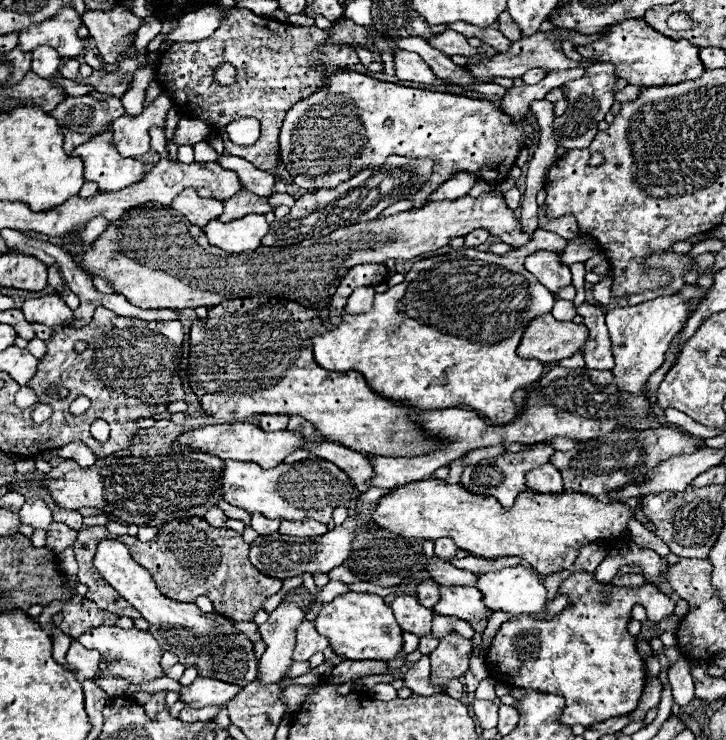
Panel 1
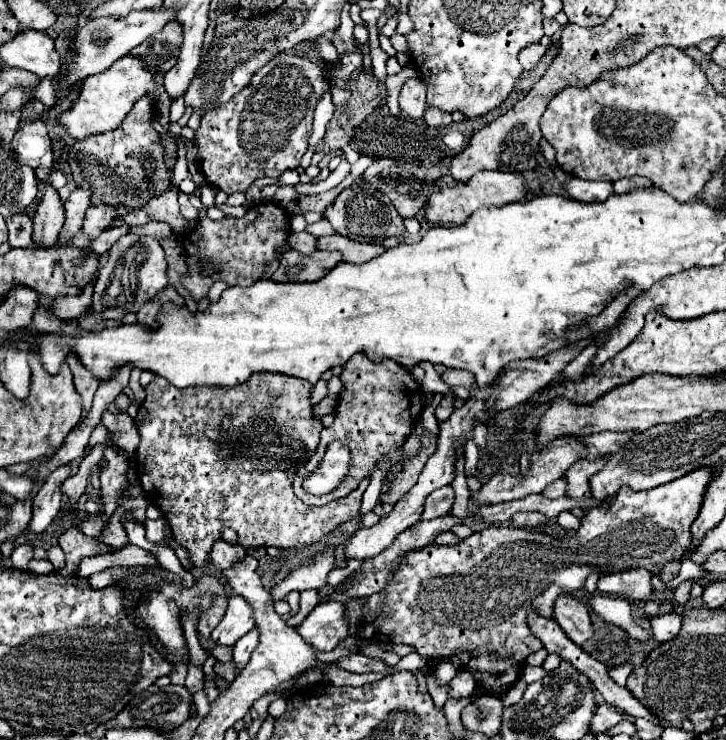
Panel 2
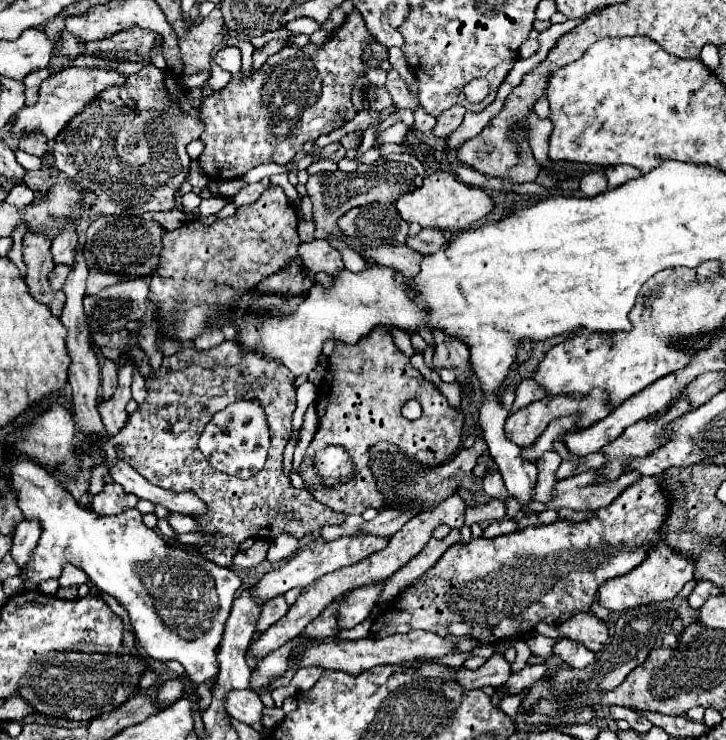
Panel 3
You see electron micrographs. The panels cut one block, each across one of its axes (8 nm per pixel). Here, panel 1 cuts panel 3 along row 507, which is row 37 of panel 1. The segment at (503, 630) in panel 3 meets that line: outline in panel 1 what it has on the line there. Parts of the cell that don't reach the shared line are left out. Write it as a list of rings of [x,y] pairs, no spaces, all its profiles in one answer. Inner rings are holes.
[[[624,20],[614,24],[608,30],[608,36],[596,40],[588,46],[576,48],[584,58],[592,58],[598,62],[612,62],[616,66],[616,76],[626,78],[628,84],[636,84],[640,88],[648,86],[670,86],[686,80],[700,78],[706,68],[698,58],[698,48],[688,40],[672,40],[664,34],[652,30],[644,20]]]

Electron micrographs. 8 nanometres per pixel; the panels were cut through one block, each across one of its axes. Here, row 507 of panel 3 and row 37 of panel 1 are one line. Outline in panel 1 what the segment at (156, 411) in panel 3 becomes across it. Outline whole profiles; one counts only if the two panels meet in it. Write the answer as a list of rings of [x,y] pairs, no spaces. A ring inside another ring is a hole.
[[[218,6],[226,12],[226,20],[208,38],[188,44],[172,44],[170,50],[158,54],[156,82],[164,86],[174,100],[176,110],[182,118],[206,120],[212,130],[220,132],[224,142],[224,154],[244,158],[256,168],[276,174],[278,162],[278,134],[284,114],[312,92],[320,90],[326,80],[322,72],[312,70],[316,58],[322,66],[352,66],[358,64],[356,50],[348,46],[324,46],[320,52],[316,46],[324,44],[324,30],[310,26],[282,24],[268,16],[258,16],[248,8]],[[220,64],[232,64],[238,74],[234,84],[220,86],[214,82],[214,70]],[[238,118],[258,118],[262,136],[252,146],[238,146],[226,134],[226,124]]]

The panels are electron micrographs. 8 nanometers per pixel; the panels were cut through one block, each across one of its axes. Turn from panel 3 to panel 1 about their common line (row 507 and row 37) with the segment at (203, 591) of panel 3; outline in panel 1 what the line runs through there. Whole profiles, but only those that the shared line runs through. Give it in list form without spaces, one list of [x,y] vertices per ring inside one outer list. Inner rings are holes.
[[[62,10],[58,18],[42,22],[40,26],[28,26],[18,38],[22,52],[32,52],[38,46],[54,48],[62,58],[74,58],[84,52],[86,42],[78,36],[80,16],[76,10]]]

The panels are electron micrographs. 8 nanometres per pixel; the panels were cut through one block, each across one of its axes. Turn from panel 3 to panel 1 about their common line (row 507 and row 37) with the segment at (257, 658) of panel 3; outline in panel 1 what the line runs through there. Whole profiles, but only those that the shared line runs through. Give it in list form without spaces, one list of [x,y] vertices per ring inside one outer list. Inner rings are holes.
[[[446,30],[442,34],[438,34],[436,38],[430,38],[428,40],[432,46],[436,46],[438,50],[442,50],[444,54],[462,54],[462,56],[468,56],[468,58],[484,58],[484,50],[482,48],[474,48],[466,42],[466,36],[454,32],[454,30]]]

